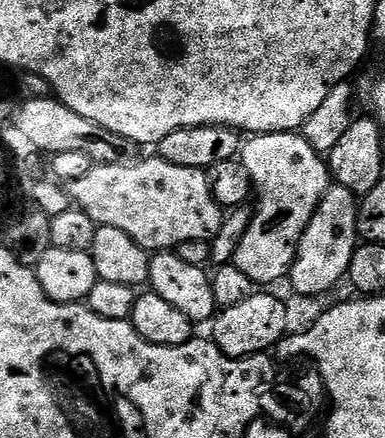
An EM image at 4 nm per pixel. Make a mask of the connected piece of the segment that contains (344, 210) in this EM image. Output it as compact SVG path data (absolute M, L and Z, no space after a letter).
M331 184L324 199L316 207L308 227L298 244L294 266L290 269L288 284L302 297L318 297L347 280L352 255L360 244L358 232L359 198L342 185Z

